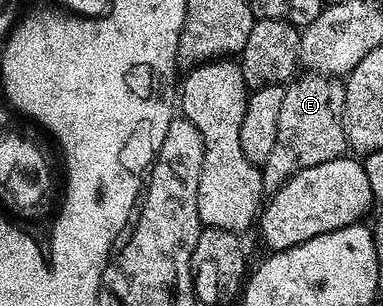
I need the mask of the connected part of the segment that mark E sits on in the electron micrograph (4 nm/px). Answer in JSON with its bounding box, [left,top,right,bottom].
[260,71,346,190]

